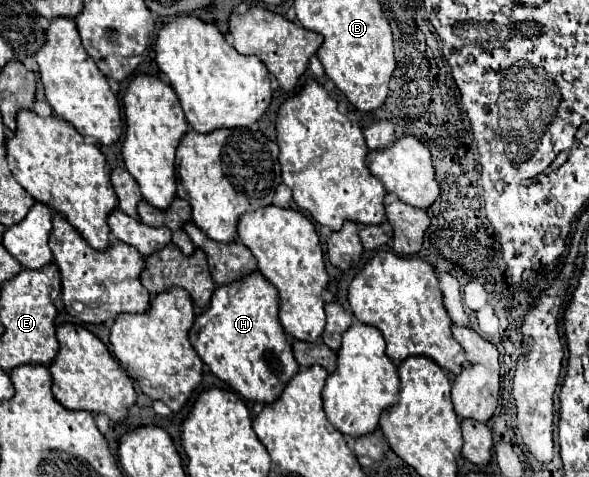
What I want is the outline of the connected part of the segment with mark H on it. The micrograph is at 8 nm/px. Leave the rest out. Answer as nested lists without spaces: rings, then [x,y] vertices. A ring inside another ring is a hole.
[[[259,271],[243,275],[229,285],[217,285],[211,303],[195,317],[189,329],[189,341],[201,361],[215,377],[229,383],[235,393],[249,401],[271,403],[279,397],[281,387],[299,371],[291,341],[279,323],[277,289],[265,281]]]

